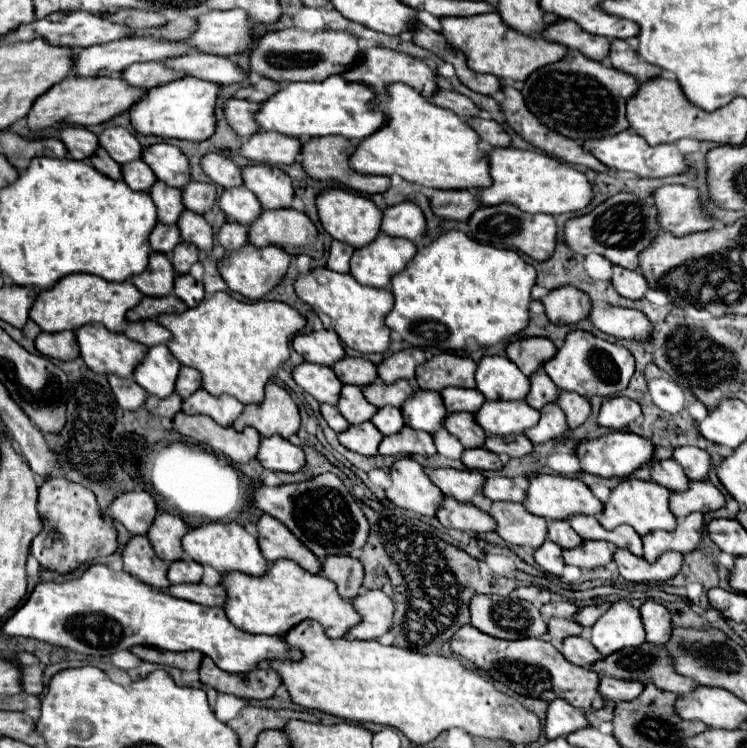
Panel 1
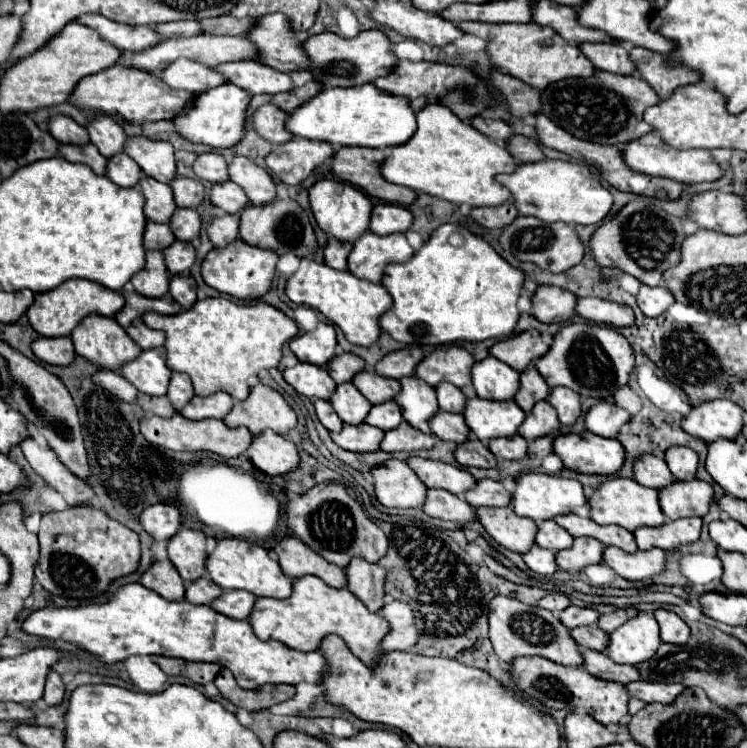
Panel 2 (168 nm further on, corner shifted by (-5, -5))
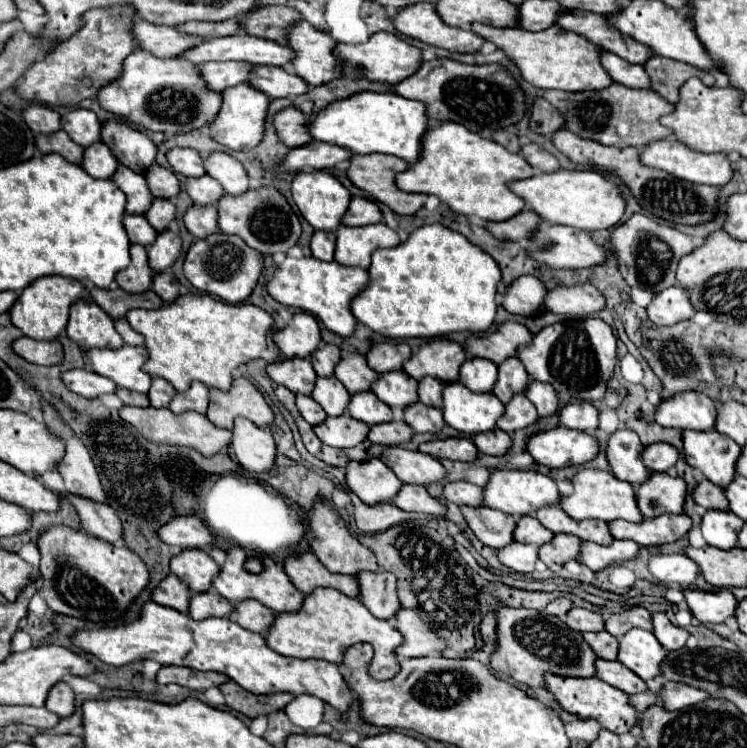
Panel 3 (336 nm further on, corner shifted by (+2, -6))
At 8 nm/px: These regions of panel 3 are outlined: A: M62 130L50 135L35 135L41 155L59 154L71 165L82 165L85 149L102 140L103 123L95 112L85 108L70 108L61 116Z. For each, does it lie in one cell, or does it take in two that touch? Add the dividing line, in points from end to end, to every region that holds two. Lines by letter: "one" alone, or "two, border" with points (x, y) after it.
A: two, border (62, 130), (73, 139), (84, 149)

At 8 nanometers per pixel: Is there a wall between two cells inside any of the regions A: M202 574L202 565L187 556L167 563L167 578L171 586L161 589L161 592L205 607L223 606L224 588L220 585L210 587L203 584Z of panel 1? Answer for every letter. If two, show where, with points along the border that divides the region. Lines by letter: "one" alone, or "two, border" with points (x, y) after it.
A: two, border (200, 581), (185, 582), (170, 584)

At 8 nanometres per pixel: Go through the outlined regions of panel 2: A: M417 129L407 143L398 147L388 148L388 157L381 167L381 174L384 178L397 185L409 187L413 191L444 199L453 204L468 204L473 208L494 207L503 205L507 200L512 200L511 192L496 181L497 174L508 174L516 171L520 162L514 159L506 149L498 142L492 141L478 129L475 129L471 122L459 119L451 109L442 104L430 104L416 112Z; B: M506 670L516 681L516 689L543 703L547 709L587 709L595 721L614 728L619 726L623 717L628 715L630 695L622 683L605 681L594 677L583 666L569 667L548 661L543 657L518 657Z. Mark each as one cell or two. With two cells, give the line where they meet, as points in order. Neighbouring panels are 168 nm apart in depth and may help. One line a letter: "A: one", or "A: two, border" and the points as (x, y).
A: one
B: one

